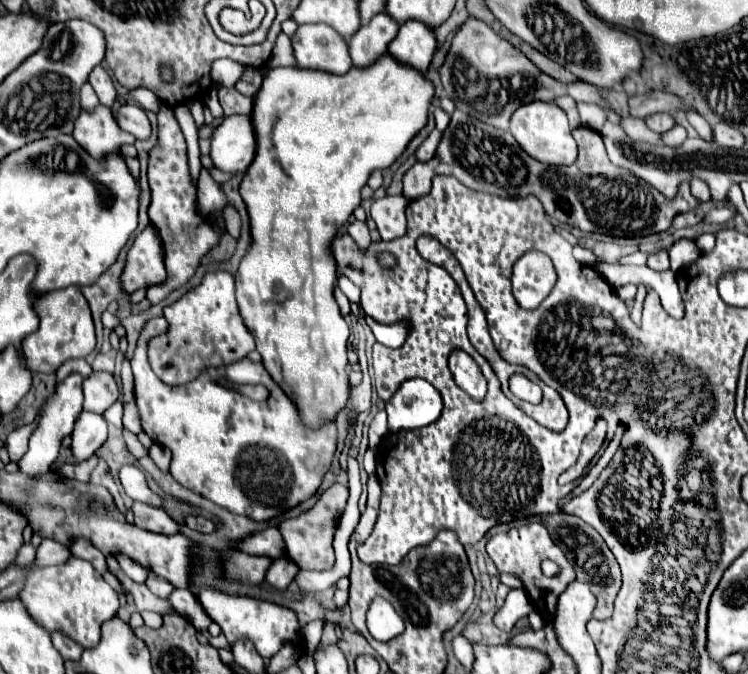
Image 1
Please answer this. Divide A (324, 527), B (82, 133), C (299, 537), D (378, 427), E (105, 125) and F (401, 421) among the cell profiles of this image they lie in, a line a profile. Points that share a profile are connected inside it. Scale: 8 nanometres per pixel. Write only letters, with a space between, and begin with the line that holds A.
A C
B E
D
F

